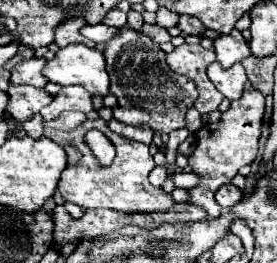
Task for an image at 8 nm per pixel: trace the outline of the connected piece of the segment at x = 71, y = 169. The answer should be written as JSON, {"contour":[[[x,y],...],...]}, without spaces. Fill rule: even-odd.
{"contour":[[[87,119],[79,129],[69,131],[69,133],[47,129],[45,135],[49,139],[57,141],[59,145],[73,143],[83,153],[79,165],[69,165],[65,169],[65,173],[61,175],[61,179],[59,179],[57,189],[63,195],[65,201],[75,203],[83,209],[105,207],[105,209],[115,209],[115,211],[121,211],[121,213],[155,213],[155,211],[167,211],[175,205],[171,193],[167,193],[163,187],[153,187],[149,183],[149,173],[155,167],[155,161],[153,161],[153,155],[149,153],[149,147],[145,143],[139,143],[139,141],[133,141],[133,139],[127,139],[127,137],[121,137],[121,135],[113,133],[103,119],[97,119],[97,121]],[[91,129],[103,131],[117,149],[117,155],[115,155],[115,159],[109,167],[103,167],[97,161],[97,157],[91,153],[89,145],[85,141],[85,133],[91,131]]]}

